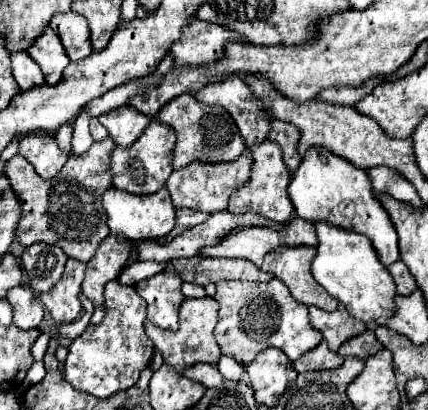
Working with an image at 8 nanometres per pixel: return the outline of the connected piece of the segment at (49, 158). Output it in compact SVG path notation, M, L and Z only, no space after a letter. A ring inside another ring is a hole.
M28 135L20 143L20 153L34 165L42 179L54 177L66 163L68 153L62 151L52 135Z

